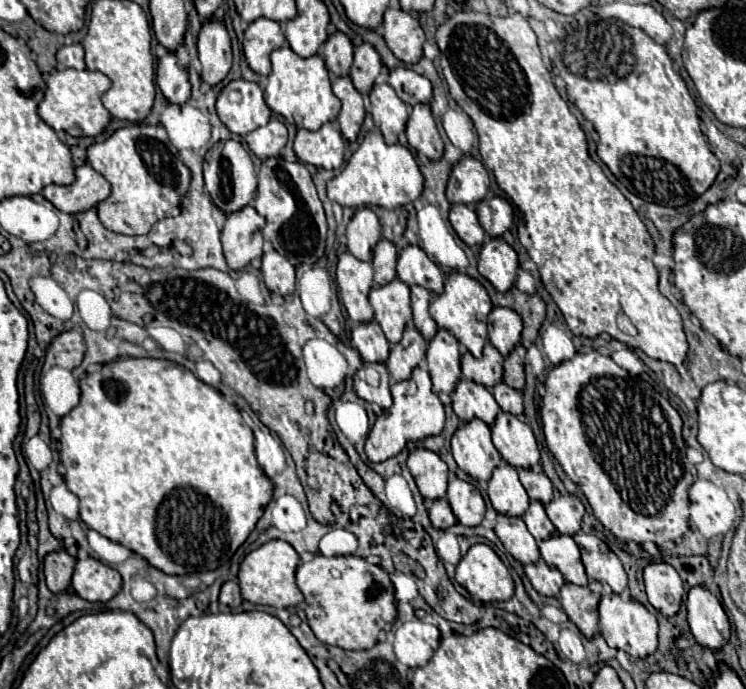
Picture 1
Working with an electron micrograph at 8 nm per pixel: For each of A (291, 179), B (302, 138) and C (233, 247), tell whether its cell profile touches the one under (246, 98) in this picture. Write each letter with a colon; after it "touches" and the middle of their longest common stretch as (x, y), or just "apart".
A: apart
B: apart
C: apart

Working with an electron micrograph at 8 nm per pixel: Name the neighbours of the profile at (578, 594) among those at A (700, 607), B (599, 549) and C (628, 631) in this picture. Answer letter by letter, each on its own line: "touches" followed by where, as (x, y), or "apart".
A: apart
B: touches (598, 581)
C: touches (598, 611)

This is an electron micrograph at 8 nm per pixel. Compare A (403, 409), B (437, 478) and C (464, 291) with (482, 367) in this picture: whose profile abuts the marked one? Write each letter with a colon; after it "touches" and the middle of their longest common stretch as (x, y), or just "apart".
A: apart
B: apart
C: touches (476, 355)

